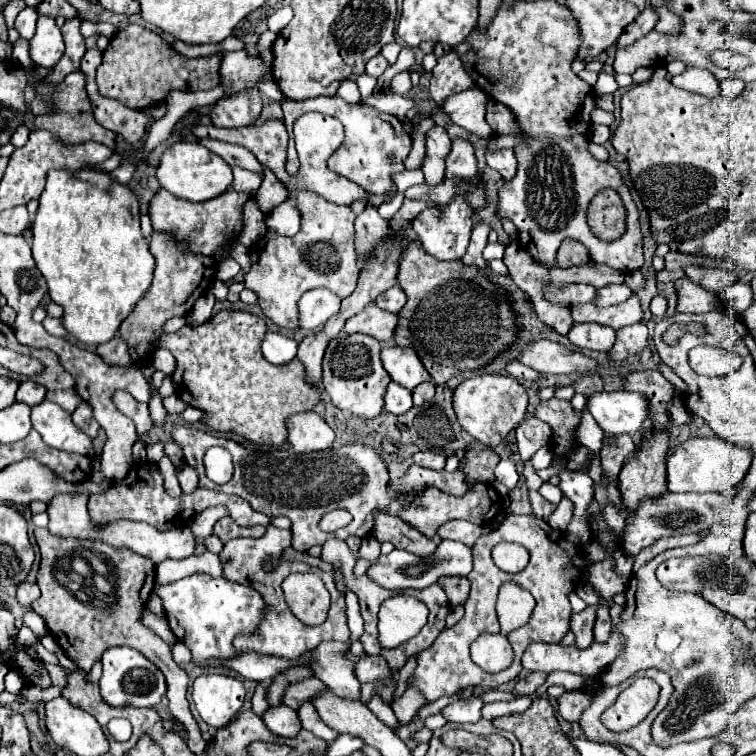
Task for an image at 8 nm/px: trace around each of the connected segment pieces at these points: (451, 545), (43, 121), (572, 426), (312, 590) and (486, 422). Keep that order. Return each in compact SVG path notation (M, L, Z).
M442 540L434 552L434 556L418 558L406 550L392 550L390 554L380 554L376 562L370 562L366 576L388 590L404 590L404 588L426 588L434 584L440 576L468 576L472 572L472 552L468 546L456 540Z
M78 70L78 72L68 74L66 80L58 86L58 92L54 92L54 102L58 104L58 110L54 114L34 118L34 126L38 130L52 132L64 146L76 146L76 144L94 140L94 142L100 142L108 148L116 148L116 134L110 132L108 128L104 128L102 124L98 124L94 118L94 108L92 108L92 102L88 98L88 92L86 92L84 72Z
M550 398L546 402L540 402L534 416L550 424L552 428L552 440L550 448L554 452L554 458L568 458L580 444L576 440L576 430L582 420L582 410L574 410L568 400Z
M316 572L290 574L282 582L282 590L290 610L300 622L308 626L318 626L326 620L330 608L330 594Z
M482 374L472 376L464 380L454 390L454 410L458 416L460 426L472 434L478 442L494 448L504 442L508 432L516 428L524 416L528 406L528 394L526 388L512 376L500 376L500 374Z

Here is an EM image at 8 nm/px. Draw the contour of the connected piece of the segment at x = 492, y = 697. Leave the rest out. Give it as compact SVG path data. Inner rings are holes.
M491 689L484 692L481 695L481 698L484 704L487 704L496 701L511 701L515 698L515 696L513 695L513 693L510 692L508 693L508 692L499 691L497 689Z

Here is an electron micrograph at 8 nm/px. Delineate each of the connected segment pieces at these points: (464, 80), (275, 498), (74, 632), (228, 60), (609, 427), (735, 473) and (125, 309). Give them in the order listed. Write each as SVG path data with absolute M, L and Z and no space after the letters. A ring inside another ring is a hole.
M450 50L442 58L438 58L438 64L434 66L432 80L430 80L430 96L432 96L432 100L436 100L438 106L442 104L442 100L446 96L468 90L472 86L474 86L474 82L470 78L470 74L466 72L460 56L456 56L454 50Z
M174 426L172 430L174 442L184 450L184 462L190 464L196 472L204 468L202 456L210 446L226 448L234 458L234 478L218 486L206 478L204 472L198 472L198 486L210 488L216 492L228 494L256 494L256 510L268 516L286 516L292 520L292 548L298 552L306 552L314 544L324 544L328 538L342 538L348 536L368 536L372 534L374 518L372 510L388 510L394 502L394 494L388 492L388 470L382 458L370 446L340 446L328 448L320 452L300 454L292 450L250 450L234 440L208 434L204 430L196 430L190 426ZM340 498L342 502L334 500ZM344 508L352 514L352 524L340 528L334 534L326 534L318 528L322 514Z
M36 528L34 538L42 554L36 580L36 584L42 590L42 596L32 604L32 608L44 618L58 646L62 646L66 656L72 658L86 672L90 672L90 668L96 664L102 652L110 646L126 644L140 650L166 676L166 698L170 700L170 712L186 726L188 748L194 754L202 754L206 742L200 736L198 722L194 720L190 704L186 700L188 676L172 660L170 646L142 624L142 608L154 590L154 564L148 558L138 556L130 550L118 550L102 542L52 536L48 528ZM96 576L108 580L112 588L108 592L100 592L94 586Z
M245 50L222 51L222 56L220 86L224 88L224 98L258 90L262 96L268 96L274 102L284 100L278 84L274 80L266 80L270 68L264 68L264 62L258 56L248 56Z
M596 392L588 398L588 410L610 440L618 440L622 434L636 434L648 420L648 400L638 392Z
M690 438L670 458L666 466L668 492L718 492L728 494L748 474L752 452L718 438Z
M90 166L82 170L50 170L40 206L32 222L32 258L48 284L48 296L62 306L62 324L76 340L98 346L112 340L120 324L132 314L140 296L148 292L154 272L154 256L140 232L138 200L128 186L110 182L106 174L94 172Z

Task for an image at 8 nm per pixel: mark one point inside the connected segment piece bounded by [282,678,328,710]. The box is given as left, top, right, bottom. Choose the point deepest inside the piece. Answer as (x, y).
(307, 690)

